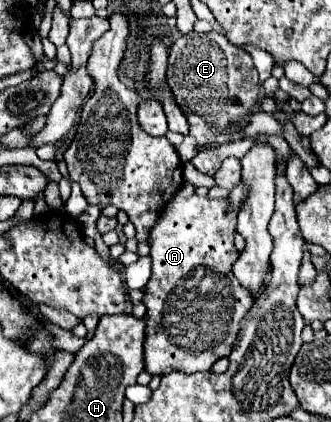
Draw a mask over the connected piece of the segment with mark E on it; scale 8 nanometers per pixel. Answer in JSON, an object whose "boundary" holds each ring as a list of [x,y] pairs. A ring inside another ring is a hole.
{"boundary":[[[191,32],[171,46],[167,84],[187,116],[189,136],[195,138],[197,150],[207,148],[209,140],[221,136],[231,124],[241,122],[259,102],[259,76],[249,52],[229,44],[225,36],[217,32]]]}

